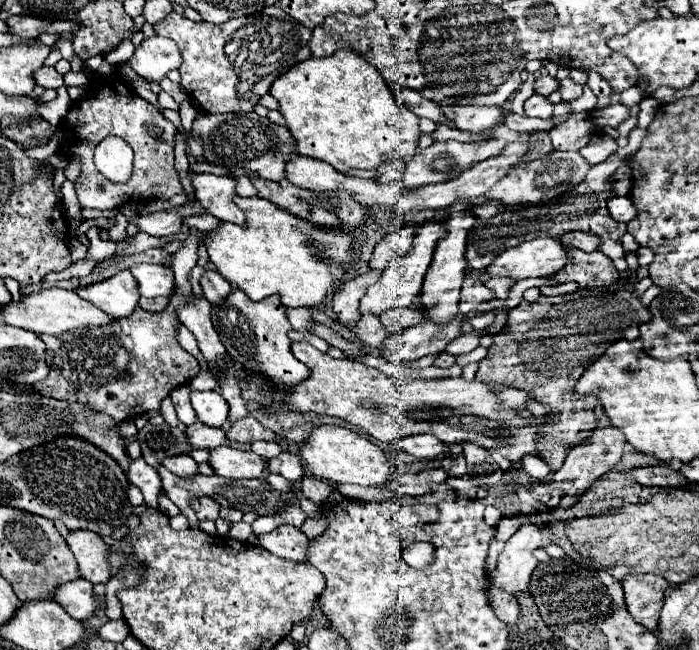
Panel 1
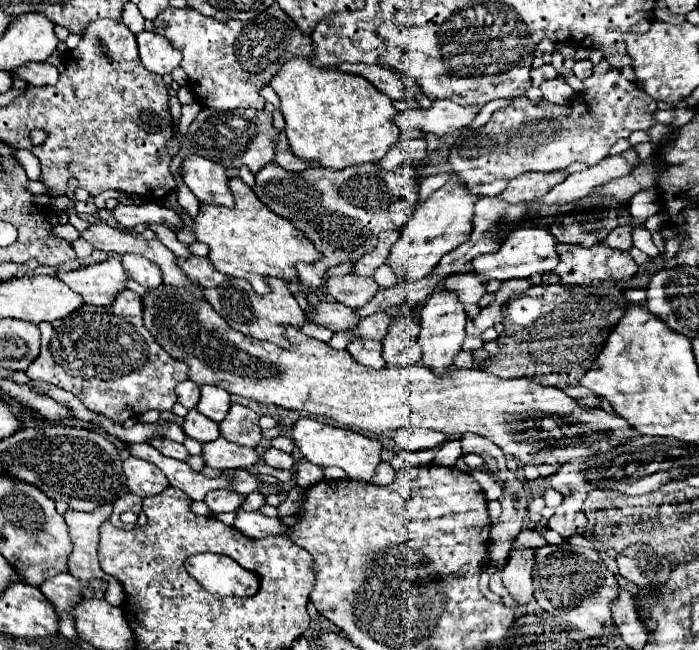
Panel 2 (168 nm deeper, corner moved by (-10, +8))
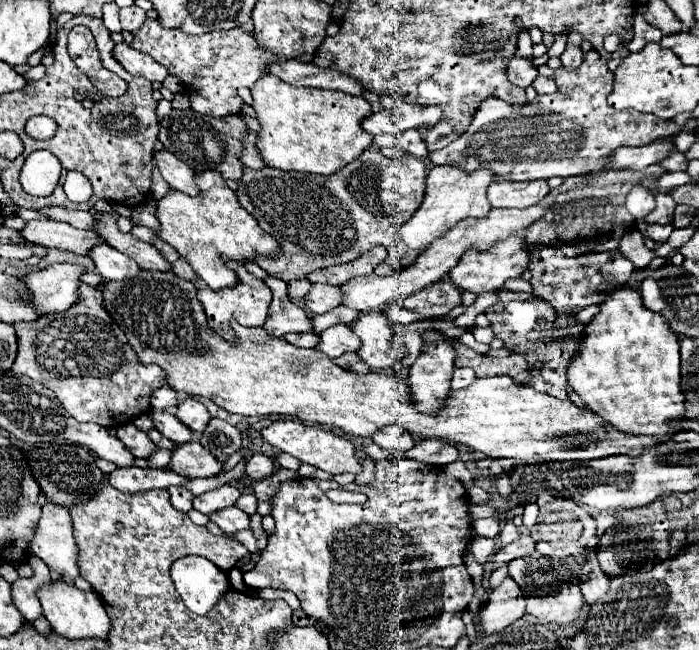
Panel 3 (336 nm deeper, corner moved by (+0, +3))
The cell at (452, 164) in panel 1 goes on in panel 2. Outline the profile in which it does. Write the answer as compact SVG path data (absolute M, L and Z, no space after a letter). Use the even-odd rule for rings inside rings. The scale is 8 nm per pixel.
M602 60L594 66L594 74L588 80L584 80L584 90L576 96L574 104L556 106L546 100L534 104L528 98L512 98L508 106L502 106L492 114L486 126L482 126L476 132L460 134L454 148L450 150L448 162L454 166L454 174L458 174L464 180L466 188L472 190L472 194L498 196L508 180L524 172L558 172L568 168L572 162L584 162L588 166L600 162L604 156L608 156L610 148L620 138L618 132L622 132L622 138L628 138L634 130L648 132L656 124L656 110L658 104L652 102L648 94L642 94L642 90L636 88L630 80L626 80L620 70Z

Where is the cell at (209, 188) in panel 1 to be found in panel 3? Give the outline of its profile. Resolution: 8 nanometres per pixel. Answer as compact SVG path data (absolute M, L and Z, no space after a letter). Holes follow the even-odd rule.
M166 149L158 151L158 153L154 155L154 163L160 167L162 177L168 181L168 185L170 185L172 189L182 191L182 193L192 195L192 197L202 193L202 191L198 189L196 181L194 181L194 177L196 177L194 169L190 169L184 161L176 159L170 151L166 151Z

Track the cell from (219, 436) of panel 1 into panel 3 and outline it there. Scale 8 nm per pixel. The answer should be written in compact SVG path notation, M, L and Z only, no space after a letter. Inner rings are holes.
M152 409L150 411L150 417L154 419L154 427L164 435L168 437L170 441L174 441L176 445L182 445L182 443L188 443L194 439L194 433L174 415L168 415L160 409Z

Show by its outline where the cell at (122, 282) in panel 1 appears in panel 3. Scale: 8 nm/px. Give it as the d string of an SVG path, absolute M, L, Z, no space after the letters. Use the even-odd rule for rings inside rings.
M50 265L42 271L26 275L24 285L30 291L30 299L42 313L60 313L72 307L80 299L80 285L86 267L78 265Z

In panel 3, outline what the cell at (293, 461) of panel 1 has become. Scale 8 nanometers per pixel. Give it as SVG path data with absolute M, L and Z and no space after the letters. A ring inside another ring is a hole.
M264 453L252 455L246 461L246 473L252 479L266 479L266 477L270 477L274 473L274 461L268 455L264 455Z

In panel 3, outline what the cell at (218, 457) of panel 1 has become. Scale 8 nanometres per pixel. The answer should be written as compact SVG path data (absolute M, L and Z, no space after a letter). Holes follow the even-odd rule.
M188 441L174 449L172 461L168 467L180 475L186 475L190 479L194 477L214 477L222 471L222 463L202 447L200 441Z

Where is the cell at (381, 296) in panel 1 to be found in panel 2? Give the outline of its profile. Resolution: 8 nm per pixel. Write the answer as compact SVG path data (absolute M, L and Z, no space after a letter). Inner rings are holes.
M452 176L442 188L434 190L424 200L424 204L418 206L414 216L404 226L402 236L392 246L392 252L386 264L390 264L396 276L404 280L420 280L428 276L444 254L452 252L456 246L460 246L460 242L468 240L468 234L472 232L476 200L478 198L468 192L464 182L458 176Z

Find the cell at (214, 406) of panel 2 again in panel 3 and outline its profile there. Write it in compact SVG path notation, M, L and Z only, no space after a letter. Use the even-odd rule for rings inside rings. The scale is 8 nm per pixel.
M186 397L180 405L178 405L178 413L176 417L188 425L192 431L196 433L202 433L208 425L208 421L212 419L212 415L208 413L208 409L194 397Z

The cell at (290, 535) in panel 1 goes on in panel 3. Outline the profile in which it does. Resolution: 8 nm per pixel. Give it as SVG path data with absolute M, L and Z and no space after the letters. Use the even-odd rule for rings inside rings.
M226 507L226 511L216 511L210 515L210 521L214 521L228 535L234 535L250 527L250 517L238 507Z

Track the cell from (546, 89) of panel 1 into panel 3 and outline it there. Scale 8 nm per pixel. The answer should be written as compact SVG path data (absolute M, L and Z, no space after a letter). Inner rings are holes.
M512 57L508 67L506 67L508 79L518 85L518 87L528 87L532 85L532 81L538 77L538 69L532 65L532 61L528 59L520 59L520 57Z

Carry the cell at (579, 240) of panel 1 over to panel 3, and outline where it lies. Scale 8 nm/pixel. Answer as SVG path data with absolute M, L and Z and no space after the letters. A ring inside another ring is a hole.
M630 231L630 233L622 235L618 251L622 257L630 259L634 263L634 267L638 267L638 269L648 267L650 261L654 259L654 251L650 251L644 245L644 237L640 235L640 231Z

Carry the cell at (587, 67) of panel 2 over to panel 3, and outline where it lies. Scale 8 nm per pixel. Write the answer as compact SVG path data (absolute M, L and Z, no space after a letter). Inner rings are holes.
M568 45L566 51L560 55L562 67L568 67L568 69L578 67L578 65L582 63L582 55L584 55L584 53L580 51L580 47L572 47L572 45Z

